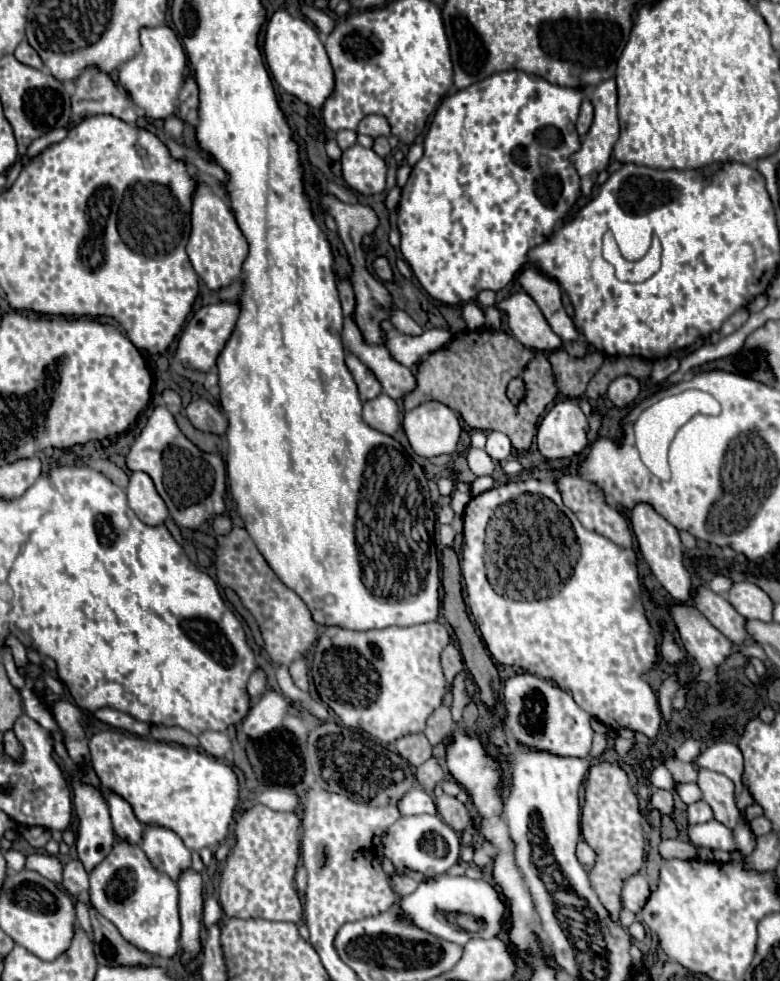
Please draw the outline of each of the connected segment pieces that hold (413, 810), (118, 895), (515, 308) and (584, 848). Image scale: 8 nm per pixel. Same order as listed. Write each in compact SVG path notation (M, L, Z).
M422 788L410 790L410 794L406 794L406 798L402 798L402 802L398 804L398 808L400 808L402 816L436 814L436 804L434 804L432 796L428 792L424 792Z
M116 842L110 854L90 872L90 906L108 918L140 950L170 960L180 950L180 914L176 882L156 870L138 844Z
M516 292L504 300L502 308L508 314L512 336L526 348L536 352L552 352L562 346L562 340L552 332L536 302L526 292Z
M580 840L580 842L578 842L576 856L578 856L578 860L584 864L584 868L588 868L588 870L596 864L596 854L594 854L594 850L592 850L584 840Z

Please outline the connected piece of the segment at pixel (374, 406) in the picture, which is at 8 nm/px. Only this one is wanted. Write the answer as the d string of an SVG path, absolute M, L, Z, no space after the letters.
M380 394L378 398L364 402L364 422L374 430L392 436L400 428L400 408L388 394Z

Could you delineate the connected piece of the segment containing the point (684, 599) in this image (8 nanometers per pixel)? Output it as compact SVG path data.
M638 502L632 508L630 522L632 522L634 534L636 534L640 552L644 556L644 560L648 562L648 566L650 566L652 574L656 576L656 580L664 586L664 590L670 594L670 598L674 602L688 604L694 596L694 586L692 586L690 572L686 570L684 560L682 560L682 542L680 542L678 530L666 518L662 518L650 504L644 504L644 502Z

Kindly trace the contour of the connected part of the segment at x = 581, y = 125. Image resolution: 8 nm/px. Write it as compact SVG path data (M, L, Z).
M584 100L582 106L580 106L580 116L578 116L578 122L576 122L576 130L580 136L584 136L590 126L592 126L592 118L594 118L594 110L592 110L592 104L590 100Z

